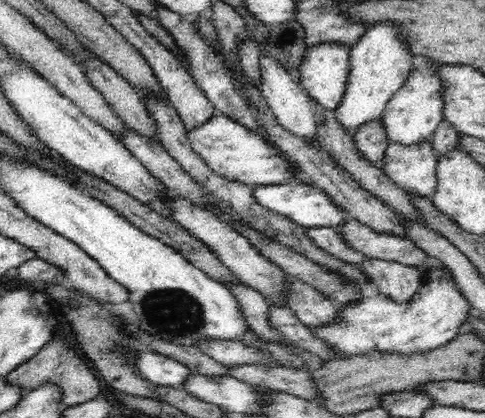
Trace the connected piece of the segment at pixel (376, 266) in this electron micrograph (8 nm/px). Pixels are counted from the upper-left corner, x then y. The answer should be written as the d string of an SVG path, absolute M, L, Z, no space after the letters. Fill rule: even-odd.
M366 258L362 261L362 268L379 292L402 302L412 298L423 278L418 267L385 258Z

